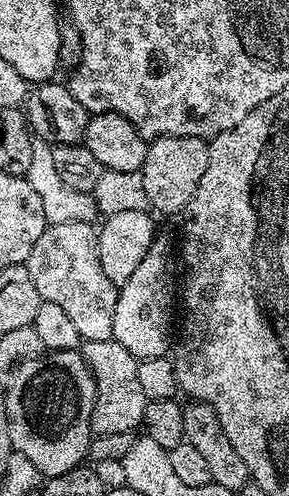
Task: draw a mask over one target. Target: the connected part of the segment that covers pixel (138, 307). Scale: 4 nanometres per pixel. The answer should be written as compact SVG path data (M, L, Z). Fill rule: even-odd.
M156 237L141 265L119 287L117 310L113 313L113 339L125 345L138 360L167 355L173 343L171 314L177 311L177 287L171 284L171 259L167 256L170 251L170 241Z

